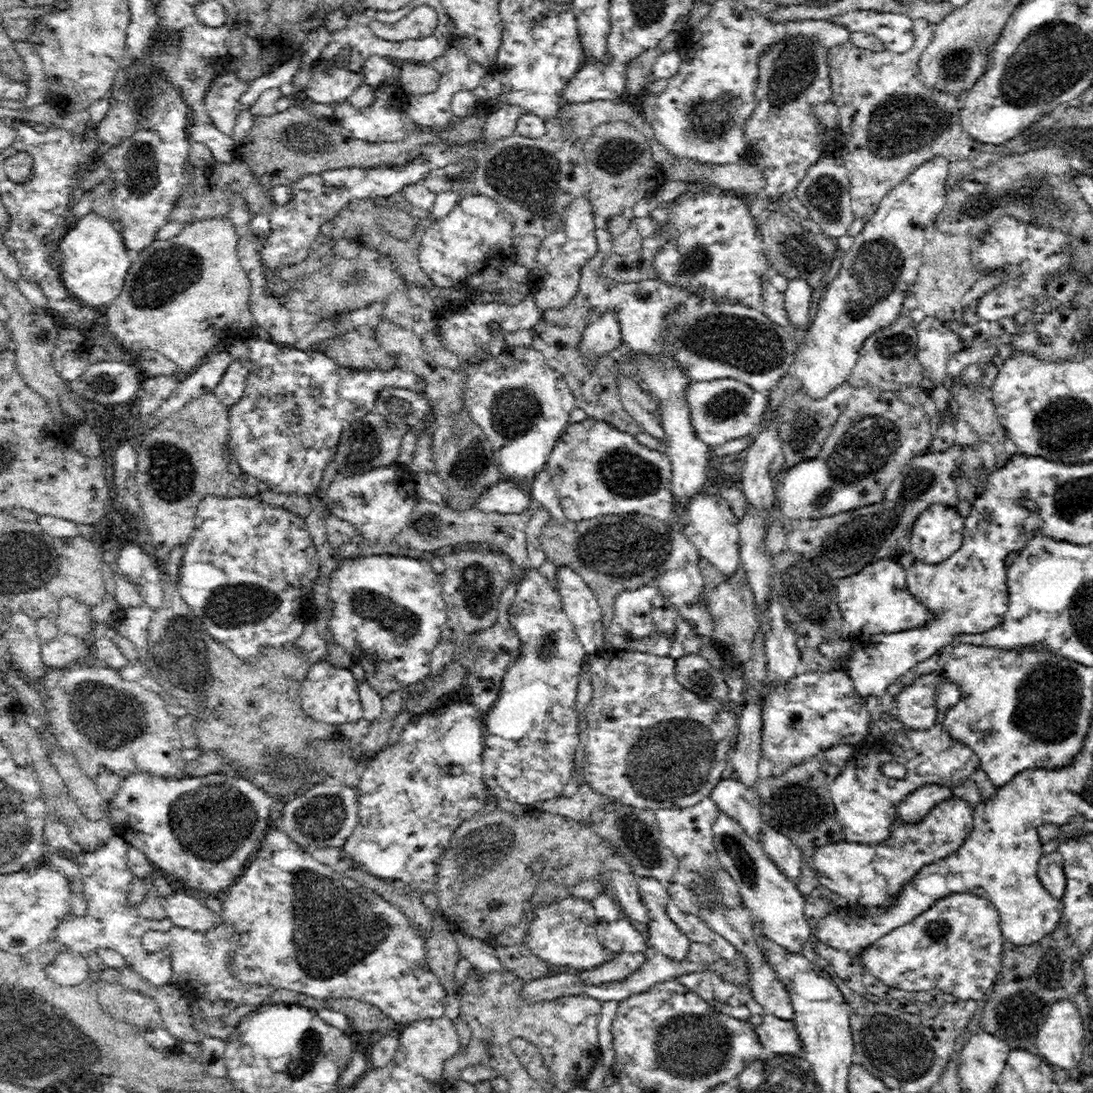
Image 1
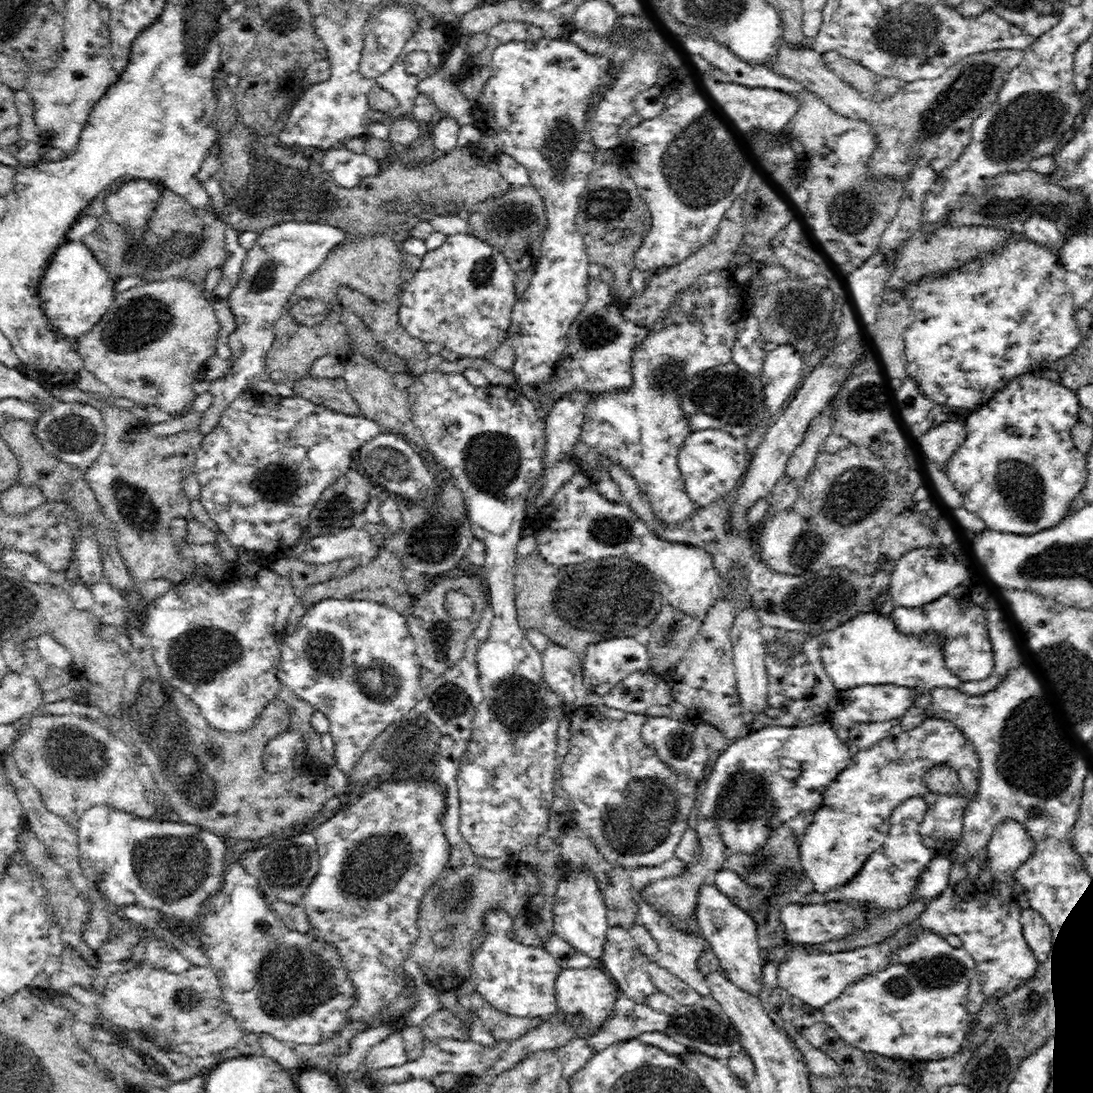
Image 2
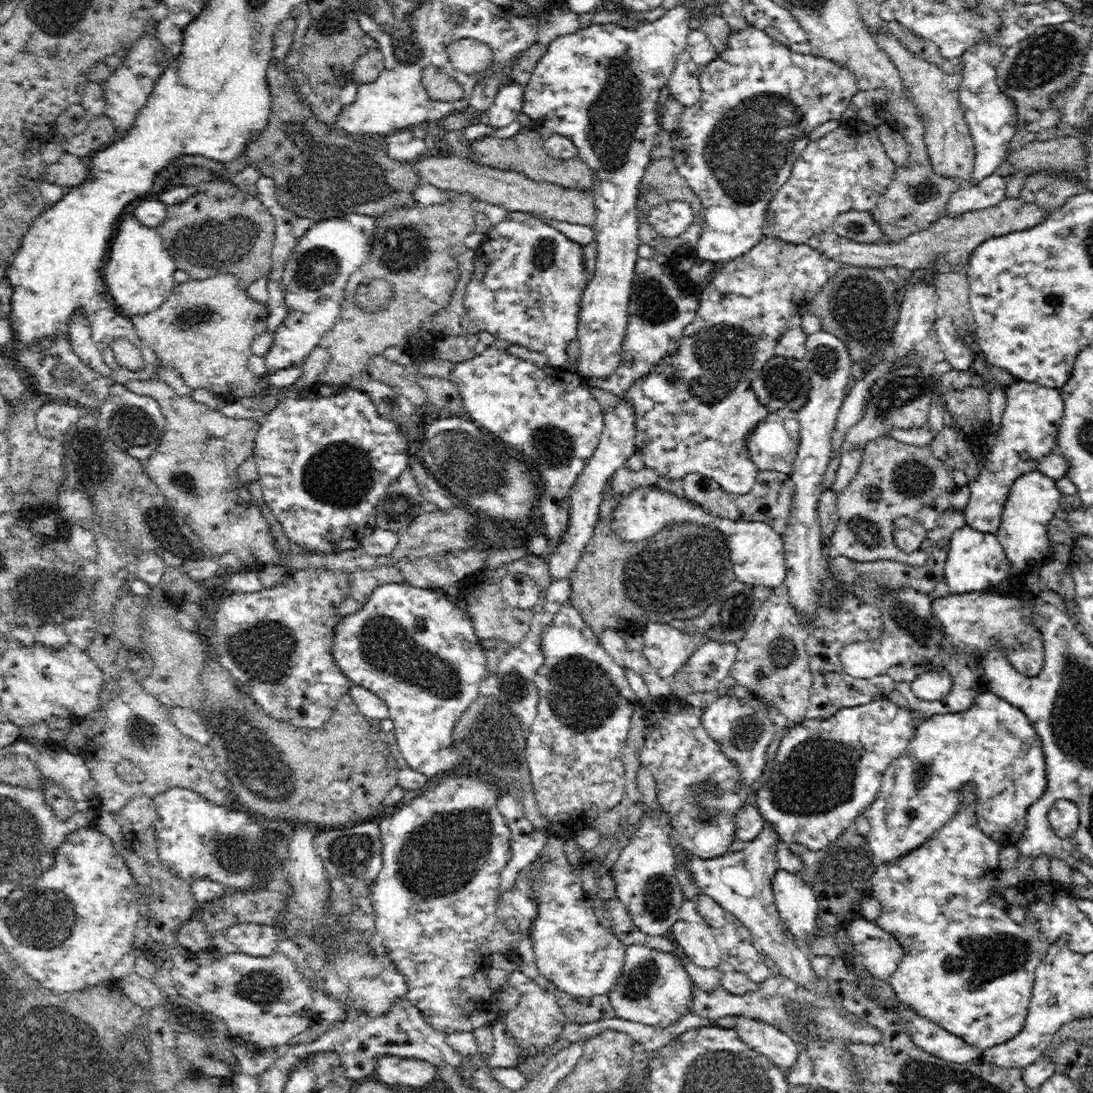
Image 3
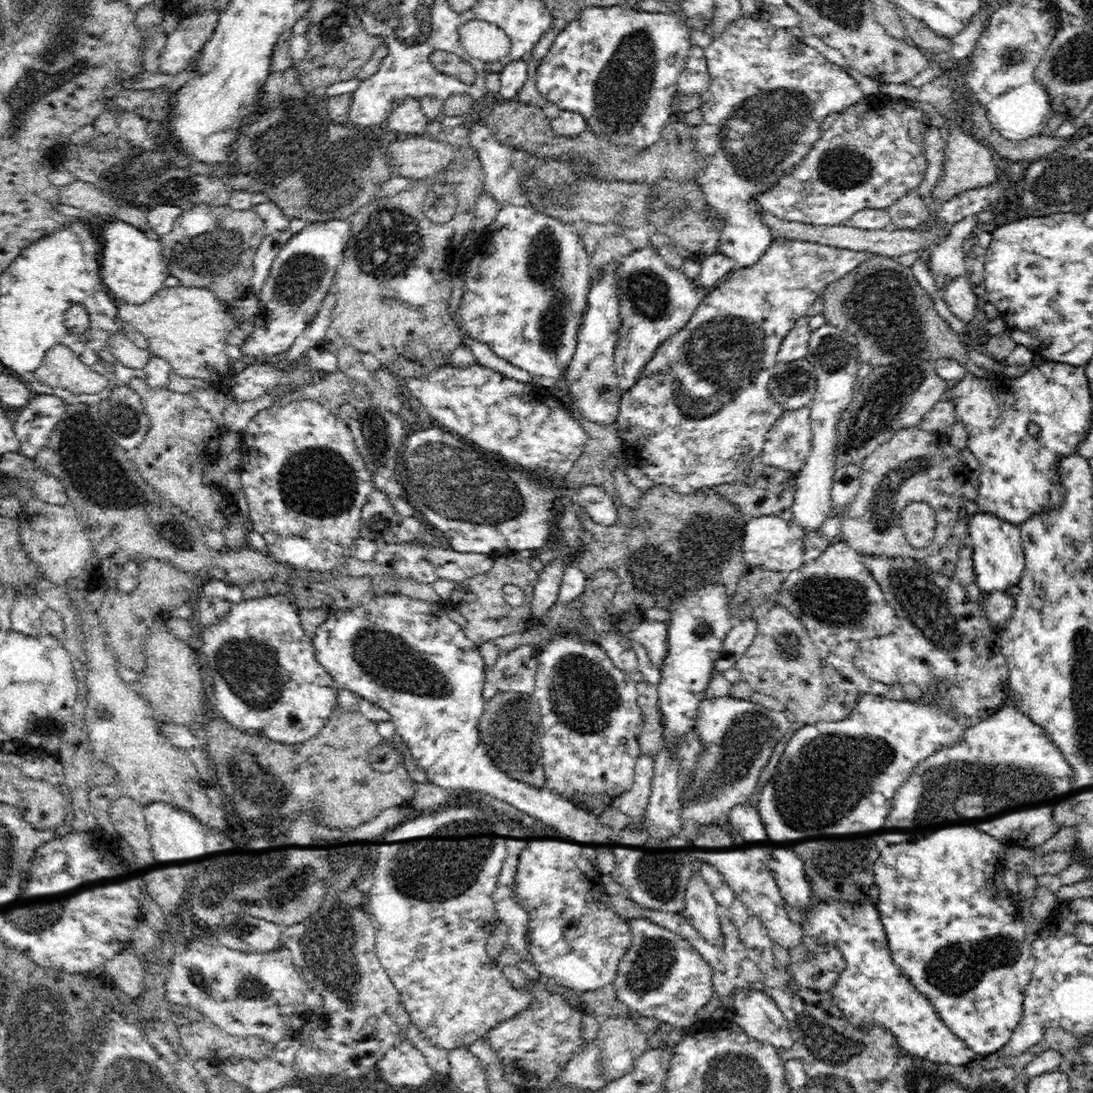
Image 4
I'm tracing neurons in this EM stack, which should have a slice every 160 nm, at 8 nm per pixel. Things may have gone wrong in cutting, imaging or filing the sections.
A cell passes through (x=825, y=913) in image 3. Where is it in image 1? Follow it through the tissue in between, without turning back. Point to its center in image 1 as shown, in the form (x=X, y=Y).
(x=799, y=804)

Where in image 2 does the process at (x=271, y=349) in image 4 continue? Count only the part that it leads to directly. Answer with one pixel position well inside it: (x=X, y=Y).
(x=284, y=255)

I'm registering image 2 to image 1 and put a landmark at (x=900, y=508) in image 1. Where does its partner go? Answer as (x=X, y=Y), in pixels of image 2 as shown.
(x=887, y=562)

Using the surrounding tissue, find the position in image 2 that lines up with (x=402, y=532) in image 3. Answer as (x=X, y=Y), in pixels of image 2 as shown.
(x=336, y=544)

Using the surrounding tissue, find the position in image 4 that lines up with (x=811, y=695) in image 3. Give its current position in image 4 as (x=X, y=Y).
(x=825, y=697)

